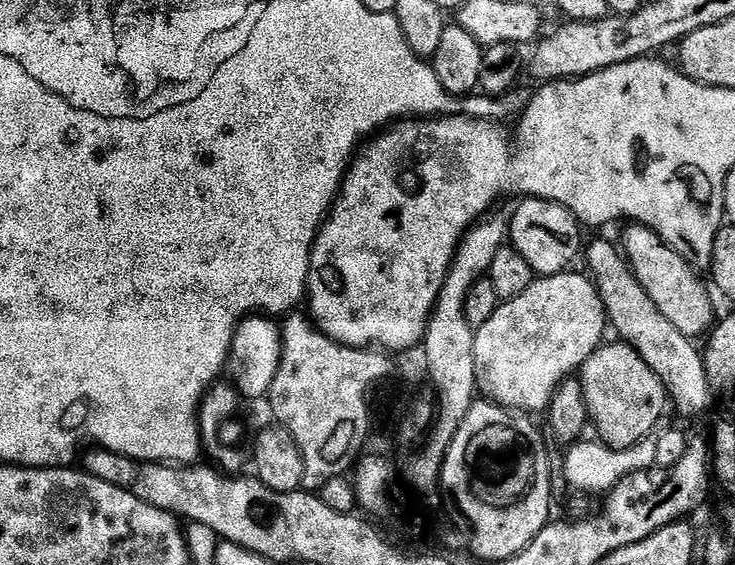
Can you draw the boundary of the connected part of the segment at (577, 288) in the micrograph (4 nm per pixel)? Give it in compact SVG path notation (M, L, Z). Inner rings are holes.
M573 270L558 272L554 276L540 276L513 300L503 301L486 323L475 329L474 370L476 386L489 401L513 410L547 409L552 391L567 374L572 374L590 358L594 349L605 339L606 317L599 290L587 275L579 276Z

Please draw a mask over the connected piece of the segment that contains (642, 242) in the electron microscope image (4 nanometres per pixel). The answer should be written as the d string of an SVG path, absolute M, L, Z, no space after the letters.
M635 222L626 227L620 246L640 286L675 328L686 337L697 338L704 330L704 318L708 314L708 292L700 286L699 275L656 232Z

